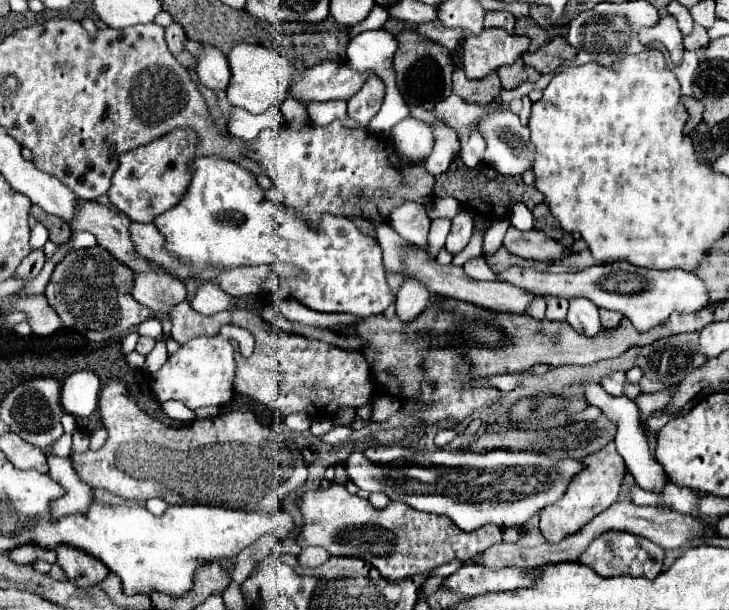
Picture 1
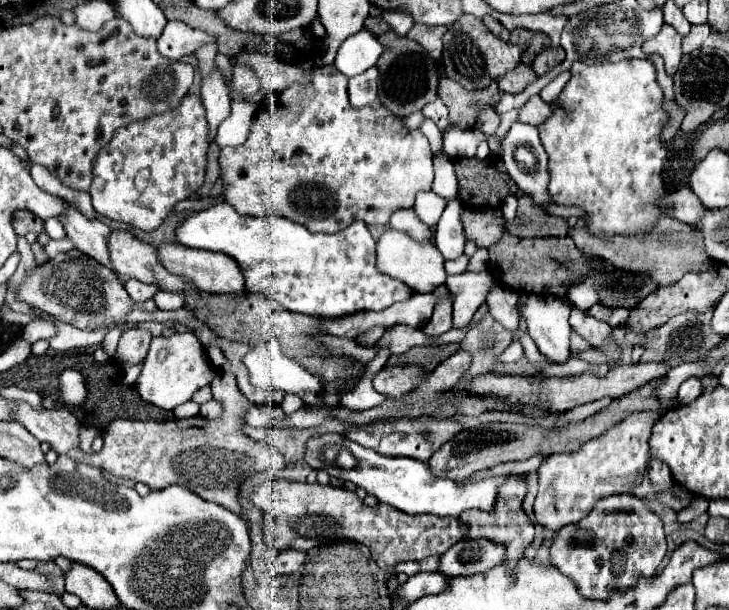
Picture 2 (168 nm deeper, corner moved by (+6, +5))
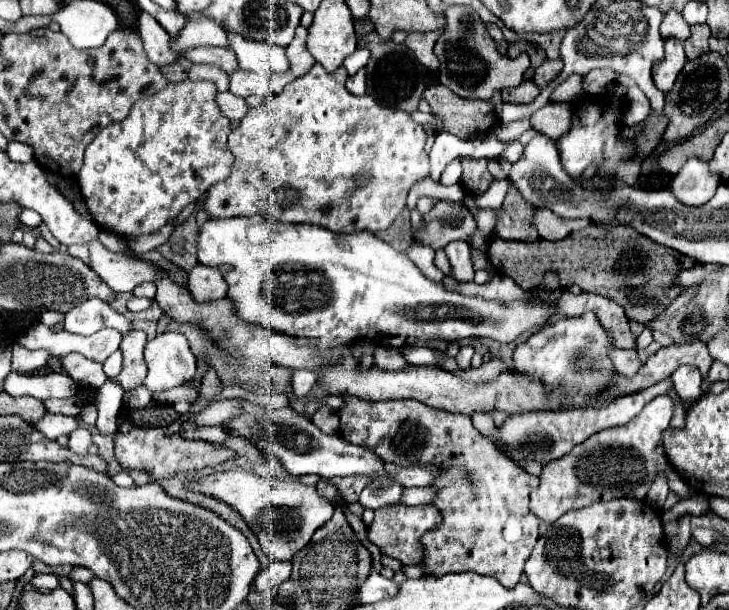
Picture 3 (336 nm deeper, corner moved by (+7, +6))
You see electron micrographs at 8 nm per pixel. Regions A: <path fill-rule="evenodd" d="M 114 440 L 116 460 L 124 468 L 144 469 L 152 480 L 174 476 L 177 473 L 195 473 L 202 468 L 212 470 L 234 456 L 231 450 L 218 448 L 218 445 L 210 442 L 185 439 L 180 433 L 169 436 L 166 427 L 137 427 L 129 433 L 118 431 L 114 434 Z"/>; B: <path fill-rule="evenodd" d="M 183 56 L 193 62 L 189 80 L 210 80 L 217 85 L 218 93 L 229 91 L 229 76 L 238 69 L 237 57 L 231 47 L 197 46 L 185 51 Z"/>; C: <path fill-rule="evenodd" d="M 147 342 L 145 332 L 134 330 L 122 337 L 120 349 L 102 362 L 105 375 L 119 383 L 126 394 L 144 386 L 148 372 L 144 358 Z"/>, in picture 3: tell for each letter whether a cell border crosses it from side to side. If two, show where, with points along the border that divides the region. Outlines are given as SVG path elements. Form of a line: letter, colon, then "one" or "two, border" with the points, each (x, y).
A: one
B: two, border (193, 65), (195, 63), (213, 64), (219, 66), (229, 75)
C: two, border (120, 348), (122, 366), (114, 379)

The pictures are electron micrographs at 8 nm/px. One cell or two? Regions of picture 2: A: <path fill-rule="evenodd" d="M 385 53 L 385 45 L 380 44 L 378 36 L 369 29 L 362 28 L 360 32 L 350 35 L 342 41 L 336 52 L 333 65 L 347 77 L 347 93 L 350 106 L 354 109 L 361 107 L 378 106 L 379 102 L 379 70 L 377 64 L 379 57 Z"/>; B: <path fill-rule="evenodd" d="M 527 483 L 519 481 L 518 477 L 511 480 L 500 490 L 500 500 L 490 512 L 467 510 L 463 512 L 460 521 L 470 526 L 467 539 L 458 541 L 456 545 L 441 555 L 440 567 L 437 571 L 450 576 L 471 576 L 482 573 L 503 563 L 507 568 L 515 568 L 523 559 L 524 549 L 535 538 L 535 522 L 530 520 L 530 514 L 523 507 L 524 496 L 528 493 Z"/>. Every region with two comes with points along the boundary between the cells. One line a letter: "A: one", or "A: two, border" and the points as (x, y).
A: two, border (376, 67), (373, 66), (363, 70), (348, 79)
B: two, border (467, 538), (485, 537), (495, 542), (501, 542), (506, 550), (504, 562)

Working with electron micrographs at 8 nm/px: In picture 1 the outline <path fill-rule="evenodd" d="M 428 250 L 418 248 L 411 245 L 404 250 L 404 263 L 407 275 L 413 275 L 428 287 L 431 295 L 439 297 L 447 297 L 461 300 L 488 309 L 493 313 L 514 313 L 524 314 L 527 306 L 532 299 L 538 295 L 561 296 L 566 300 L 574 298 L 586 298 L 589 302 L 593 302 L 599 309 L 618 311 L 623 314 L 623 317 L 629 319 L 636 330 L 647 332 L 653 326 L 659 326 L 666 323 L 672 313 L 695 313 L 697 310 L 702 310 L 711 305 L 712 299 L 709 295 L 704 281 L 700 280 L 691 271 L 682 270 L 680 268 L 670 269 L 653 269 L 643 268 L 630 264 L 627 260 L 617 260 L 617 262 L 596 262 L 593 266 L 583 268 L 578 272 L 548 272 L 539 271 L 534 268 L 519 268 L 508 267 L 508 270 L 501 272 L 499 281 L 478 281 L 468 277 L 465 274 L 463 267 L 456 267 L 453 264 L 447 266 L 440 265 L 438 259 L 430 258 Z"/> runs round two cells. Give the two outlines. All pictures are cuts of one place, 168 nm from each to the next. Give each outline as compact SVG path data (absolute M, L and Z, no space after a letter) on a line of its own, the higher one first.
M411 245L404 250L404 263L407 275L413 275L428 287L431 295L439 297L447 297L461 300L481 307L481 309L488 309L493 313L514 313L524 314L527 306L535 297L535 294L524 291L522 288L513 286L509 282L499 281L478 281L468 277L465 274L463 267L456 267L453 264L447 266L440 265L438 259L430 258L428 250L418 248L418 246Z
M627 260L596 262L578 272L548 272L534 268L508 267L498 276L503 282L531 294L561 296L566 300L586 298L599 309L618 311L629 319L636 330L647 332L666 323L672 313L695 313L711 305L704 281L691 271L680 268L653 269L630 264Z

